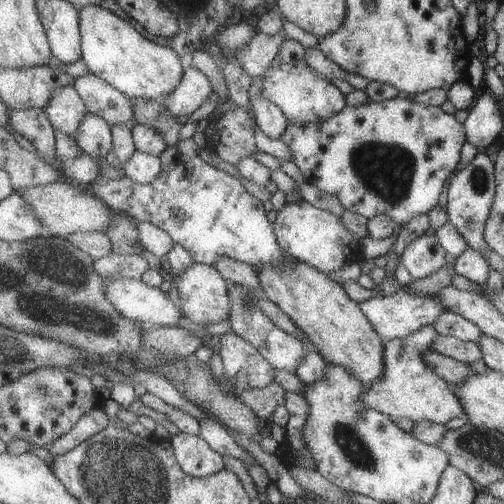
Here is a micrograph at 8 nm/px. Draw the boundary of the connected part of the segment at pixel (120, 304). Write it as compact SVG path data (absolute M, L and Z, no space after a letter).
M105 278L105 292L121 316L133 322L152 327L175 327L183 320L182 307L173 302L171 295L145 284L143 279Z

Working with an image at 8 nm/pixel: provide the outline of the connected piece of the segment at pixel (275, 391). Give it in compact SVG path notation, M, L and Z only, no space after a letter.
M273 382L265 388L245 390L245 392L241 392L238 395L251 410L256 412L263 422L263 420L271 419L273 412L277 410L277 406L285 405L287 391L283 386Z

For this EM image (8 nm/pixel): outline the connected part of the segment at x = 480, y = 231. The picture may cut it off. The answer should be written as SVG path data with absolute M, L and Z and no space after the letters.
M479 152L475 158L455 174L448 186L448 202L446 210L450 221L459 230L461 236L467 240L467 244L483 254L487 254L491 248L486 241L485 228L489 216L493 212L493 204L496 198L497 181L496 166L493 158Z

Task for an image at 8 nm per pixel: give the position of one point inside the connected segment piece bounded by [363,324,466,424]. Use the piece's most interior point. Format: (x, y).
(409, 388)

